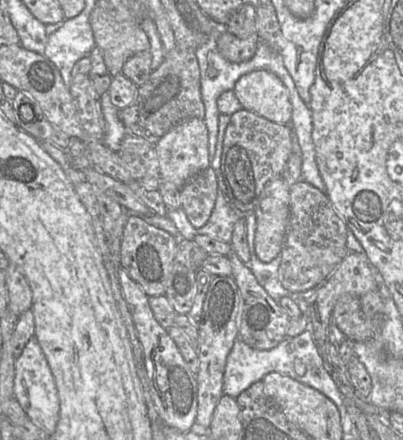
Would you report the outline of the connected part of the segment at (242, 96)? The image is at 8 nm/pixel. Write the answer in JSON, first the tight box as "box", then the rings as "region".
{"box":[233,69,292,125],"region":[[[264,69],[251,71],[239,78],[233,92],[243,109],[281,125],[290,124],[292,104],[289,92],[274,73]]]}

